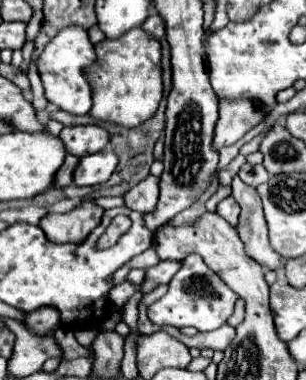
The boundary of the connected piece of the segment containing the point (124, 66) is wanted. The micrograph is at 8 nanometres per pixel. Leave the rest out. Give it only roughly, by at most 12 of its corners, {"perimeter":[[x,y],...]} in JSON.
{"perimeter":[[139,27],[95,45],[89,115],[137,127],[161,97],[161,45]]}

